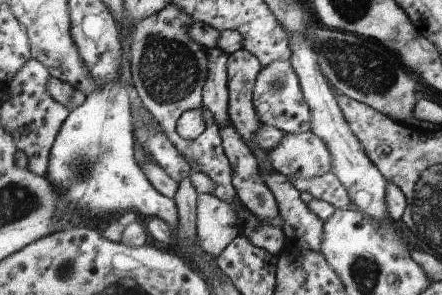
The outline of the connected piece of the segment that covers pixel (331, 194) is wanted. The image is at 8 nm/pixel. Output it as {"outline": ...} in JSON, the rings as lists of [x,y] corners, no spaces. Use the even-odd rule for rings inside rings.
{"outline":[[[331,172],[313,178],[288,177],[288,182],[290,182],[298,192],[309,192],[314,198],[332,204],[335,210],[354,208],[354,204],[352,204],[350,198],[348,198],[348,192],[346,192],[342,184],[338,181],[338,178]]]}

